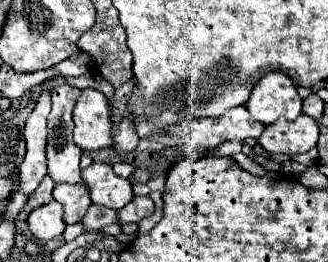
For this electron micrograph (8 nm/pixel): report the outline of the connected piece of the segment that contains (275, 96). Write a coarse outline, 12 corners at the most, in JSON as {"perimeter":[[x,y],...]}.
{"perimeter":[[269,71],[245,103],[265,125],[279,117],[295,121],[303,101],[293,81]]}

